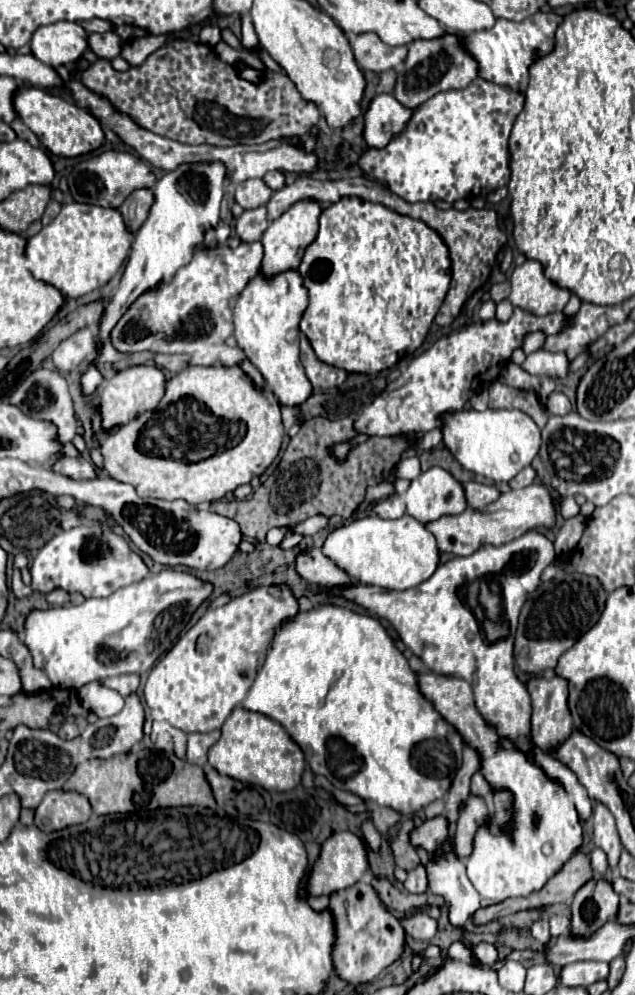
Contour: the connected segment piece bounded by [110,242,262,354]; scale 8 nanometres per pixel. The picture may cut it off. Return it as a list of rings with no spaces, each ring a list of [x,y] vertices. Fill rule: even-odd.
[[[252,242],[252,244],[240,244],[236,250],[228,246],[218,246],[218,248],[204,248],[198,246],[194,250],[192,262],[182,266],[176,276],[170,282],[162,282],[156,288],[146,290],[140,294],[128,310],[122,314],[122,318],[116,322],[116,326],[110,332],[110,342],[118,352],[124,354],[134,354],[134,352],[162,352],[162,354],[192,354],[198,346],[204,344],[220,344],[234,332],[232,324],[232,308],[240,296],[240,292],[246,288],[246,282],[254,278],[260,270],[262,262],[262,244]]]

